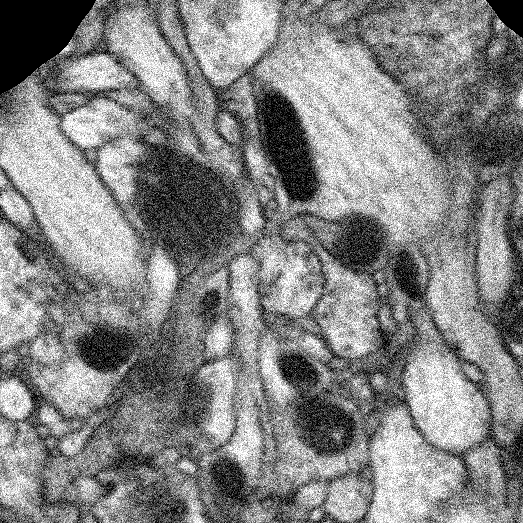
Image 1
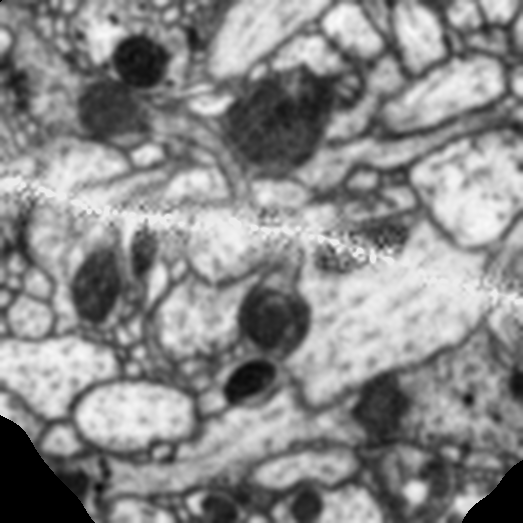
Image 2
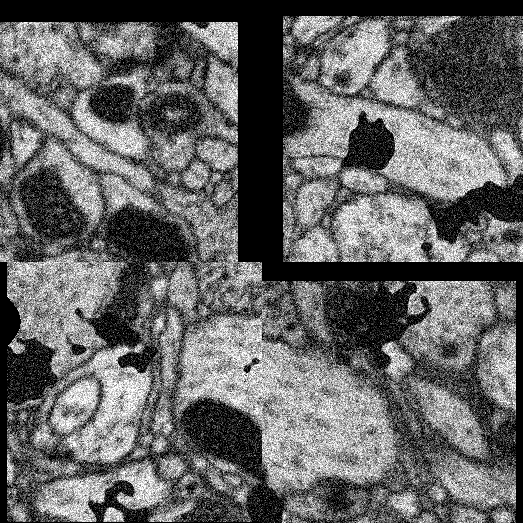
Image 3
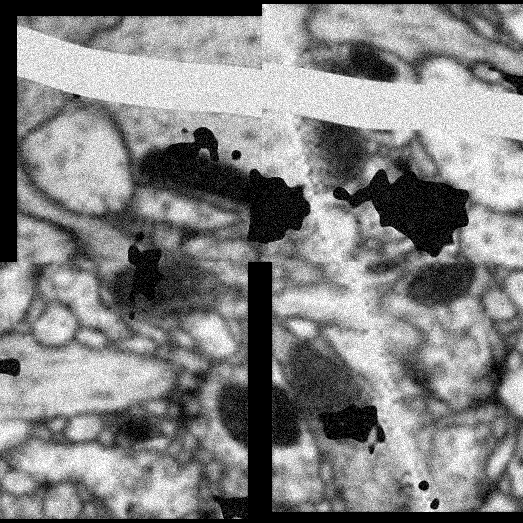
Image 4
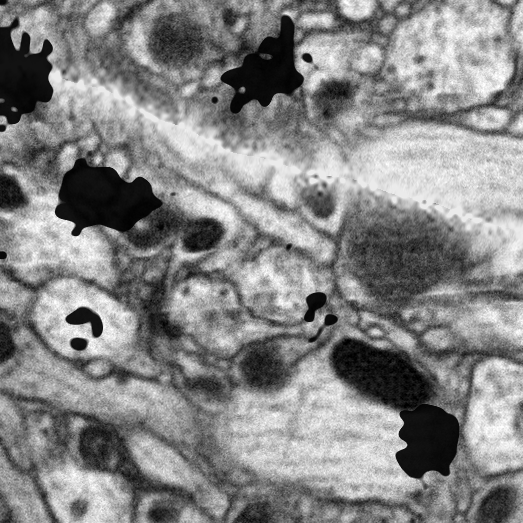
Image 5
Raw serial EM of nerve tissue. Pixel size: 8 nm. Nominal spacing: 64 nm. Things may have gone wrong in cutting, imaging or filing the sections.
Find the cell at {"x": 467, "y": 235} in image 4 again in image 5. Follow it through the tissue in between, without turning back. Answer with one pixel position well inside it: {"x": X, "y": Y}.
{"x": 46, "y": 238}

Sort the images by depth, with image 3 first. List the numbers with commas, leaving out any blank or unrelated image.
3, 5, 1, 2, 4

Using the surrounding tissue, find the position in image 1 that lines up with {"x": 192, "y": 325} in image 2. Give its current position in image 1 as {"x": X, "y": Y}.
{"x": 351, "y": 316}

